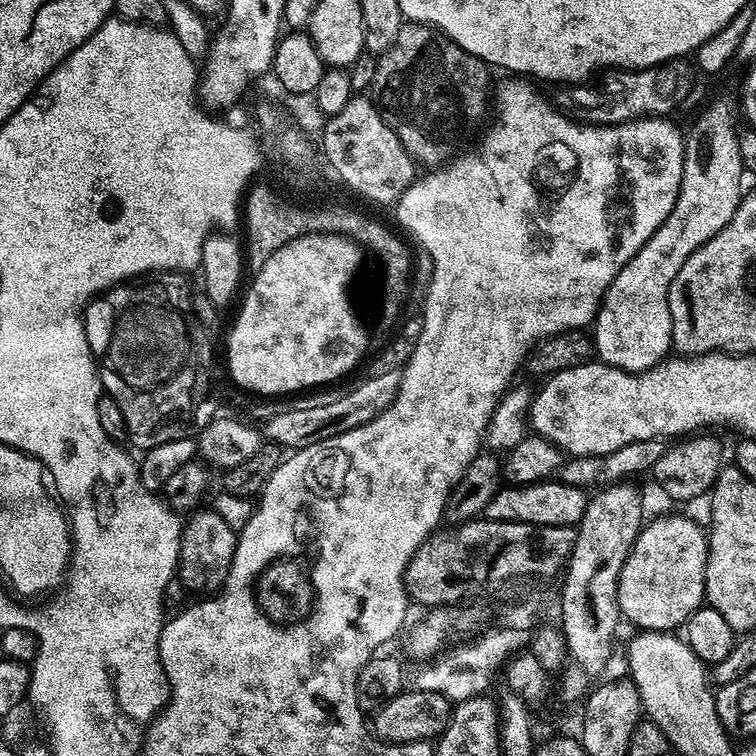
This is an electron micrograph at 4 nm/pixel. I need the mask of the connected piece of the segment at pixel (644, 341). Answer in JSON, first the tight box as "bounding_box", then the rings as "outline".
{"bounding_box":[592,98,744,372],"outline":[[[720,98],[708,105],[687,133],[684,147],[683,178],[675,206],[658,228],[634,256],[615,276],[601,300],[592,328],[595,355],[603,364],[626,369],[627,372],[644,372],[665,359],[672,350],[673,323],[670,322],[669,288],[690,254],[697,251],[710,238],[729,224],[740,205],[744,193],[744,163],[741,160],[740,127],[736,124],[738,112],[730,101]]]}

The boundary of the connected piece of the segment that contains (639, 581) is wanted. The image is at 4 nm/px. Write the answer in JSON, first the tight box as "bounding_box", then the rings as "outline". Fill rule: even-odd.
{"bounding_box":[616,516,708,634],"outline":[[[660,516],[657,520],[651,520],[641,527],[636,544],[622,566],[620,578],[616,582],[616,601],[621,617],[637,624],[637,629],[668,634],[687,624],[690,617],[705,603],[708,538],[705,529],[700,529],[688,516]]]}

